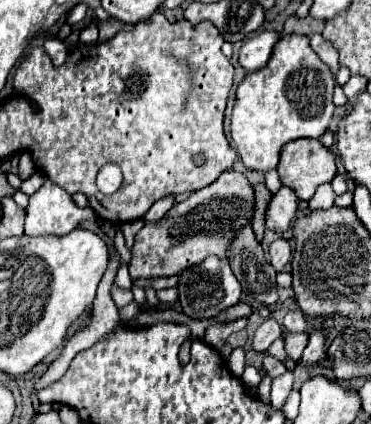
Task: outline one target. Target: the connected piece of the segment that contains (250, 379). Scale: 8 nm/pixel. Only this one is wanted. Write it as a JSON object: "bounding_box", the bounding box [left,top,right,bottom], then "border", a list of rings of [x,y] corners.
{"bounding_box":[241,366,262,387],"border":[[[248,366],[245,368],[241,379],[246,385],[258,387],[262,378],[259,374],[259,371],[255,367]]]}

